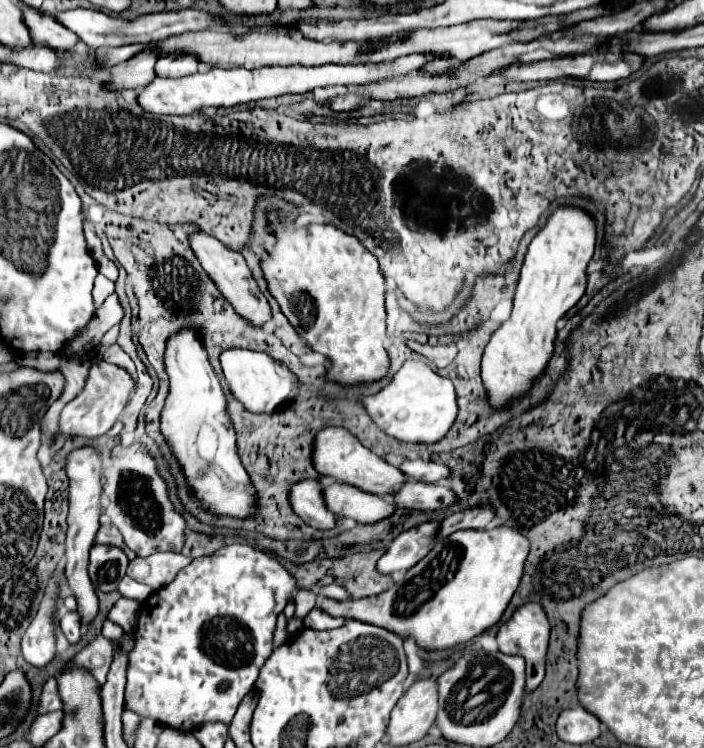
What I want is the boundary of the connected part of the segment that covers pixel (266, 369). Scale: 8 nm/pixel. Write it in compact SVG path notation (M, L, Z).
M234 348L220 354L220 362L232 396L242 402L242 406L252 414L268 414L284 408L292 400L294 390L300 386L298 376L288 366L270 358L264 352Z

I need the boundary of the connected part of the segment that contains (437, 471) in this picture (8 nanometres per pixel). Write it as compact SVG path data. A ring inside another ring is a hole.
M404 460L400 464L400 470L404 472L404 476L412 476L418 482L438 482L438 480L446 480L448 478L448 466L444 464L436 464L432 460Z

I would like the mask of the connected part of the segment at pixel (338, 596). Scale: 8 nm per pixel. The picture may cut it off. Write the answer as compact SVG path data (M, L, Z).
M332 584L324 586L318 590L318 596L332 598L333 600L343 601L350 598L348 591L340 585Z

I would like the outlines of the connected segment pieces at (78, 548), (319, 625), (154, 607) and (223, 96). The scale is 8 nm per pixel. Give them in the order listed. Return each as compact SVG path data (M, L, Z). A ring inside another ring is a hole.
M94 446L74 448L66 458L66 476L70 480L68 494L68 534L66 534L66 578L72 594L78 600L78 610L82 614L82 624L88 624L98 614L98 598L94 586L88 578L88 552L94 544L98 532L98 518L102 514L102 458Z
M312 608L310 614L304 618L306 628L314 630L330 630L330 628L340 628L344 624L344 618L334 618L328 616L326 612L320 612L320 608Z
M226 544L210 556L194 558L178 572L172 584L152 592L140 606L124 708L186 732L212 720L230 724L240 700L254 688L260 668L272 654L276 618L294 600L296 588L296 578L276 556L248 544ZM224 680L230 682L230 688L220 692L218 684Z
M408 54L388 62L366 62L366 64L324 64L324 66L264 66L258 70L246 68L212 68L206 74L192 74L184 78L154 78L146 88L138 92L138 104L144 112L152 114L192 114L204 108L230 108L242 102L256 102L270 96L282 96L292 92L310 92L318 86L332 84L366 84L392 76L406 76L420 70L424 64L442 58L438 54Z

